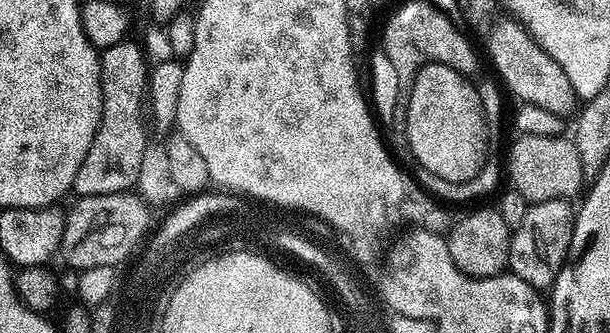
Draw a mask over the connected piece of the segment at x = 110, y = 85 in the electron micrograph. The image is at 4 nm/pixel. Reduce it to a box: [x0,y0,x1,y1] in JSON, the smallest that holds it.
[73,40,149,196]

